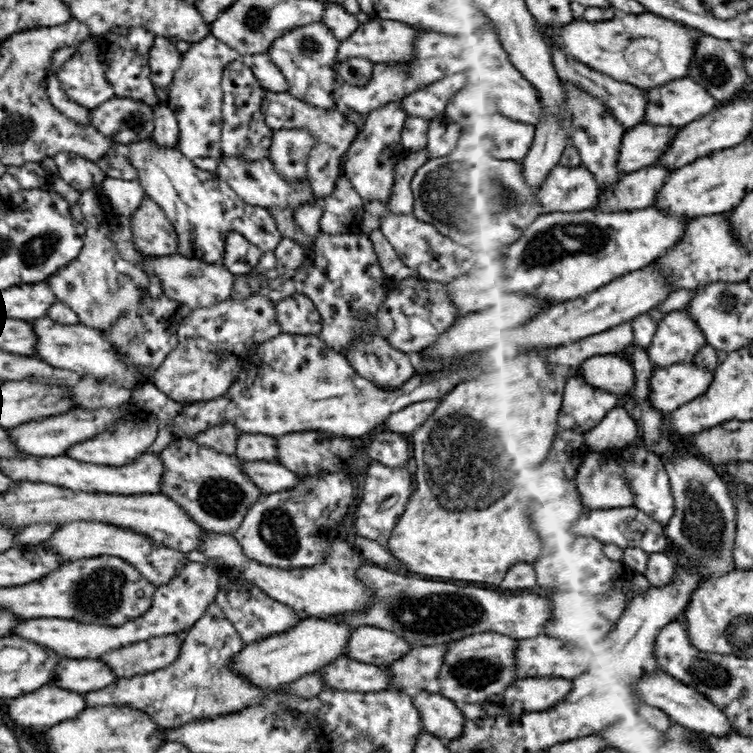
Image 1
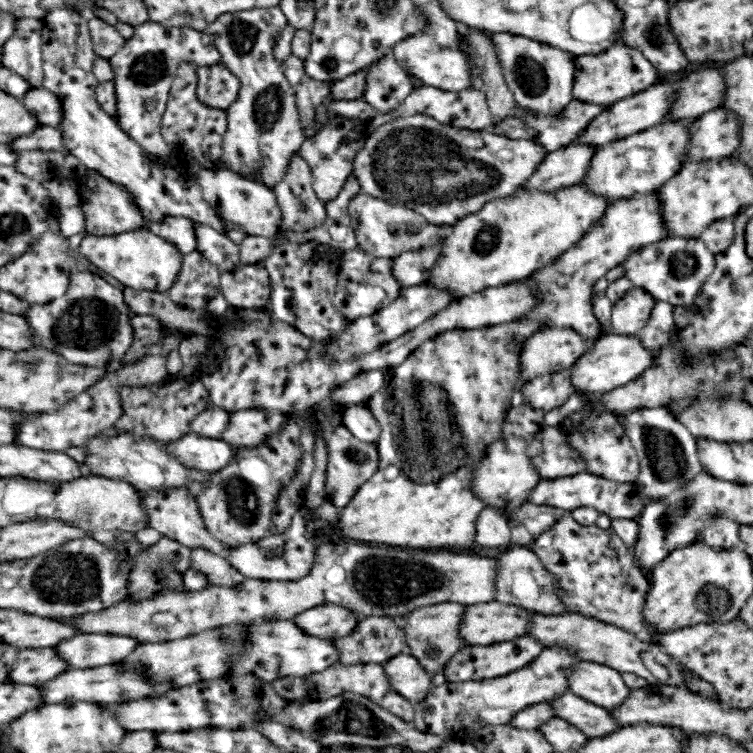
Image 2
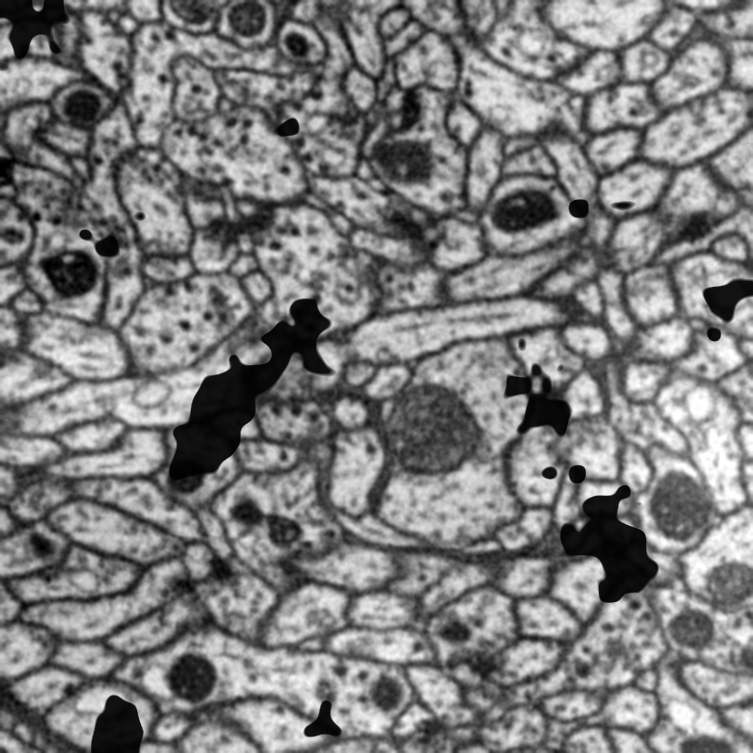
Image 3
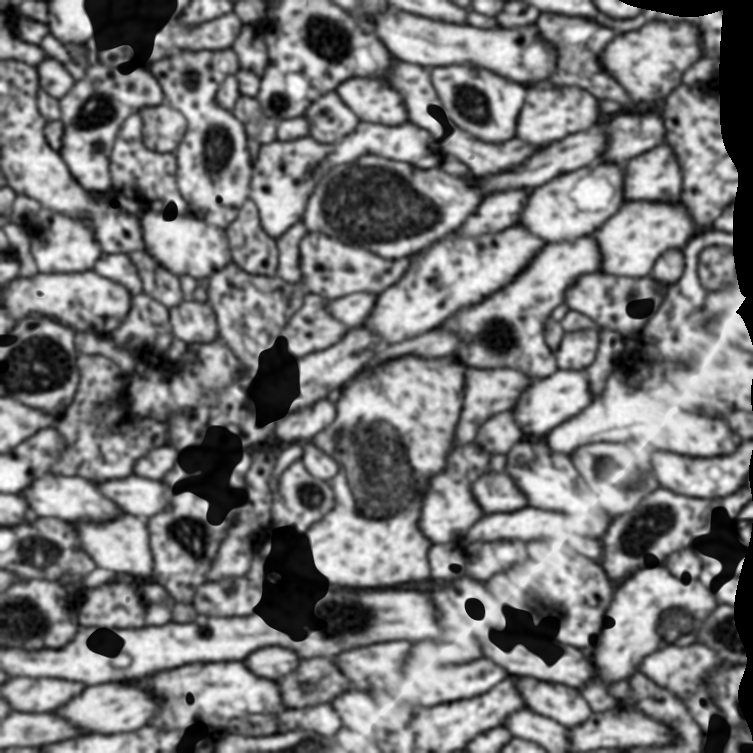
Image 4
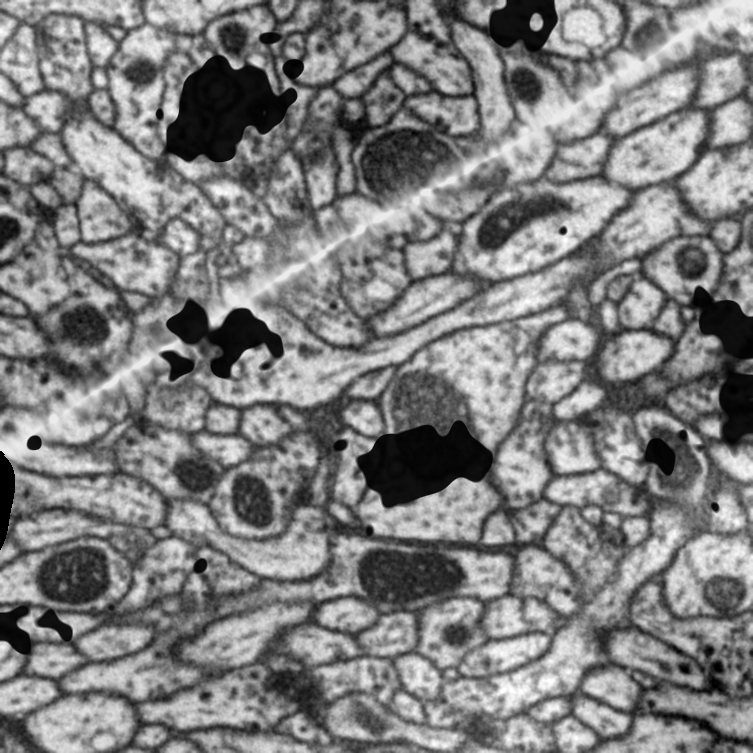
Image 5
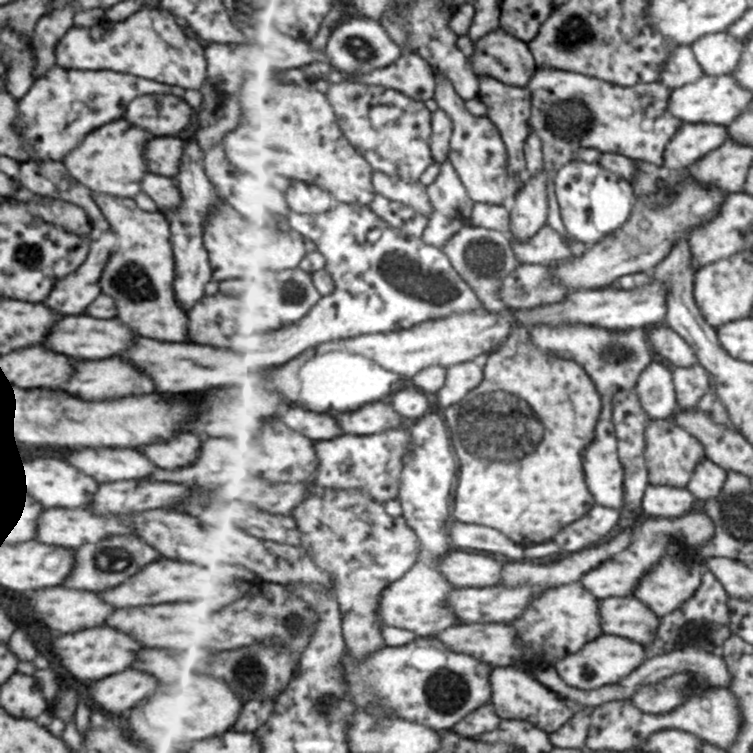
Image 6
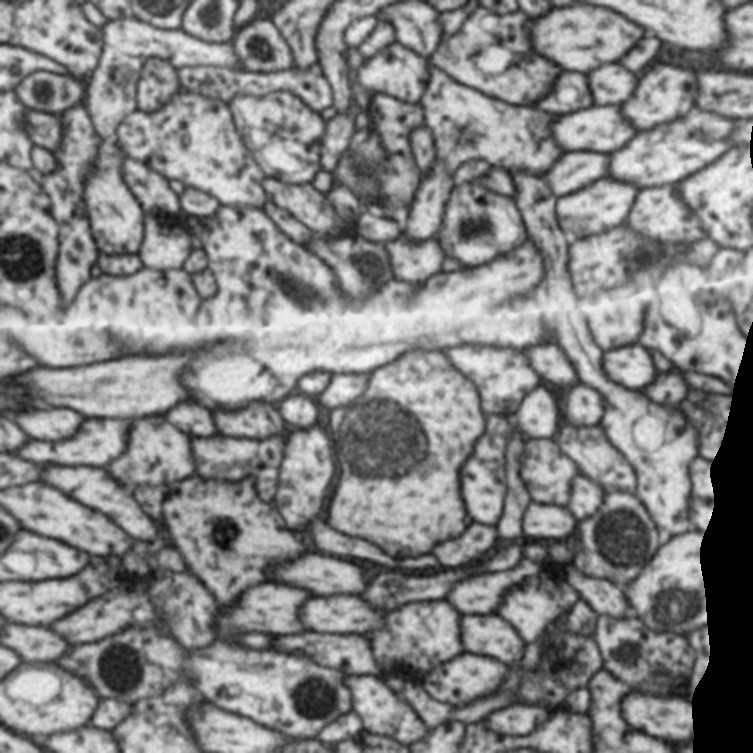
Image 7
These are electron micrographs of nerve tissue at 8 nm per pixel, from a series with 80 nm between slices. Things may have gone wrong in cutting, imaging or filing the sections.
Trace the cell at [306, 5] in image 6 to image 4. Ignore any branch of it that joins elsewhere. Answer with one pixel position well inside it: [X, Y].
[213, 160]

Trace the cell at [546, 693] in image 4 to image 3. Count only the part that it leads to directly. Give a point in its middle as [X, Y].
[627, 707]

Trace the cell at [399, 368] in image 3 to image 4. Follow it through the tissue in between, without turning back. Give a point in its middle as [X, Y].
[305, 424]

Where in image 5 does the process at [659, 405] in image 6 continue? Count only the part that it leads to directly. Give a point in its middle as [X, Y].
[588, 396]

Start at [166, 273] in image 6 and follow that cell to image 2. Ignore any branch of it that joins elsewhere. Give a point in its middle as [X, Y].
[42, 275]

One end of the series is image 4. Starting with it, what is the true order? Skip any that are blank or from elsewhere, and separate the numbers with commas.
4, 2, 5, 1, 3, 7, 6

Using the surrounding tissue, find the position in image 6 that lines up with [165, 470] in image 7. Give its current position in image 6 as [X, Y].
[282, 474]

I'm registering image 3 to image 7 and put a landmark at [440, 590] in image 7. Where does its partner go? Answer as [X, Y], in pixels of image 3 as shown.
[502, 576]

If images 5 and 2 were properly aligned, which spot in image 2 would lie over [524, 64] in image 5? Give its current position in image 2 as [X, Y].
[530, 60]

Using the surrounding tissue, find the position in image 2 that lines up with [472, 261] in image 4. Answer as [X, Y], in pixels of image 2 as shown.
[522, 226]

